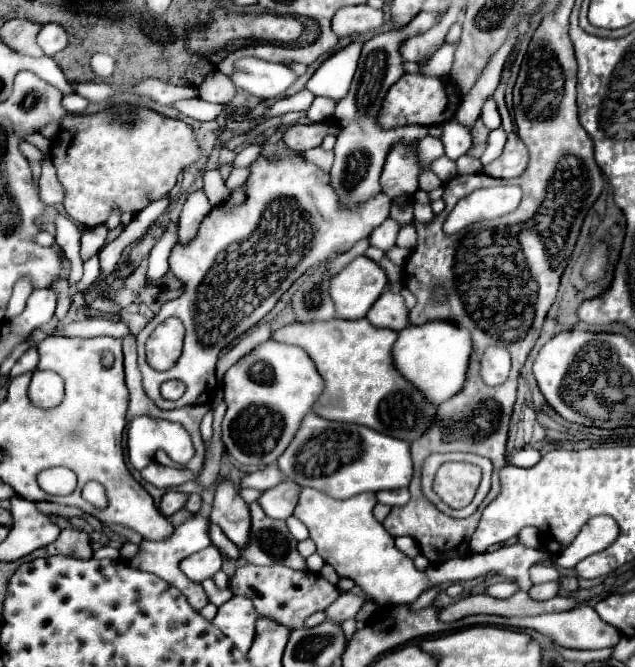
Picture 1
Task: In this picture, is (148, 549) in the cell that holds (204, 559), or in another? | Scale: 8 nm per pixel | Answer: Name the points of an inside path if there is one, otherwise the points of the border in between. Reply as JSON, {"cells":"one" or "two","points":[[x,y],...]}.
{"cells":"two","points":[[201,583],[193,582],[193,580],[187,578],[187,575],[180,569],[179,564],[187,556],[203,550],[203,548],[210,546],[212,543]]}

